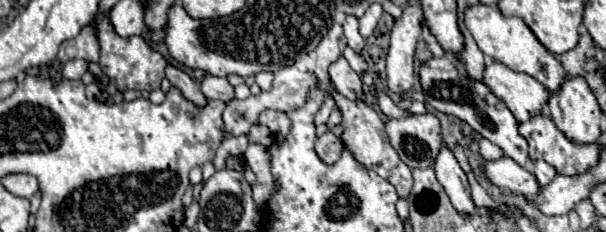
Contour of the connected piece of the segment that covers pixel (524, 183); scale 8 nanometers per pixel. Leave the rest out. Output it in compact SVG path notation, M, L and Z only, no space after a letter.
M504 156L496 162L488 162L484 168L486 178L496 184L498 188L508 188L510 192L524 194L524 196L536 196L540 192L540 184L536 176L532 176L530 170L518 166L512 158Z

